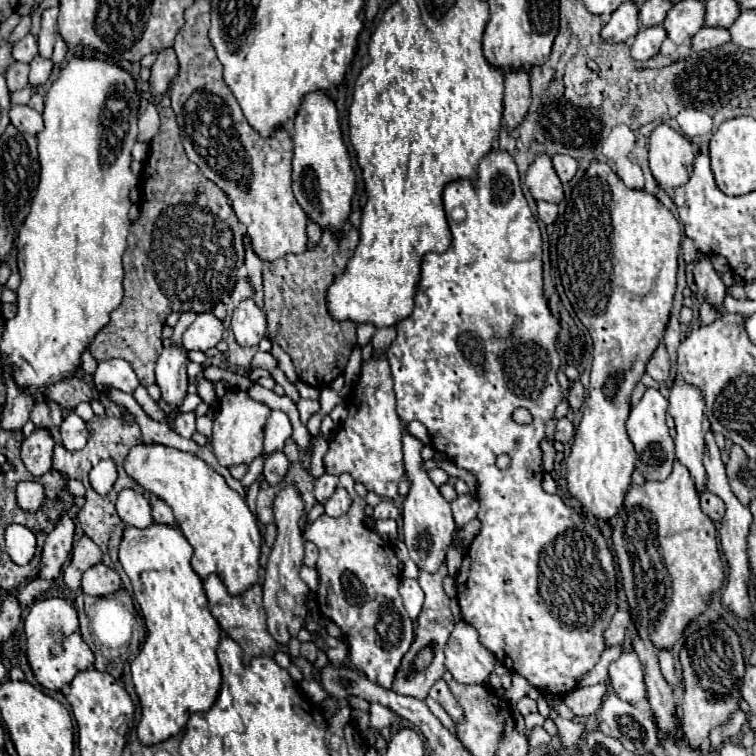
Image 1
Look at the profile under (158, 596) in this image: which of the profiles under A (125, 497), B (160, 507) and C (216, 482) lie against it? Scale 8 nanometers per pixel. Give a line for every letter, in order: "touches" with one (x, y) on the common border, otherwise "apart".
A: touches (138, 526)
B: touches (165, 523)
C: touches (192, 552)

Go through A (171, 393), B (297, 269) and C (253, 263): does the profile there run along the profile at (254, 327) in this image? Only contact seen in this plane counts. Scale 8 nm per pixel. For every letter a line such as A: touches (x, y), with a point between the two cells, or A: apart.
A: apart
B: touches (266, 321)
C: touches (257, 305)

